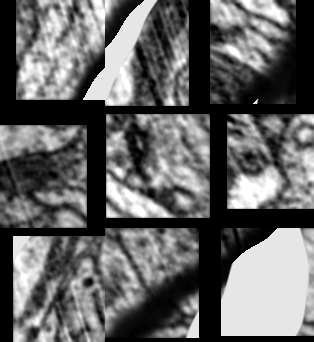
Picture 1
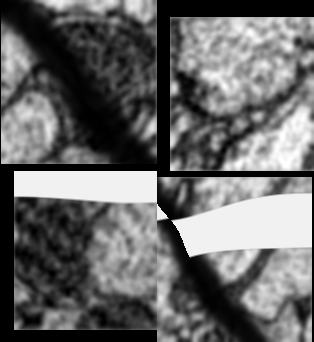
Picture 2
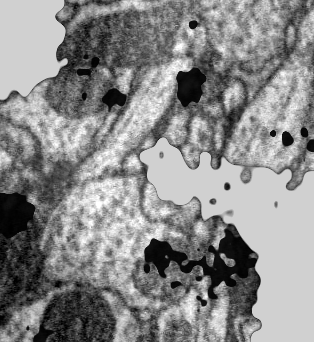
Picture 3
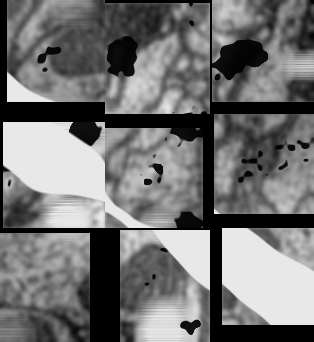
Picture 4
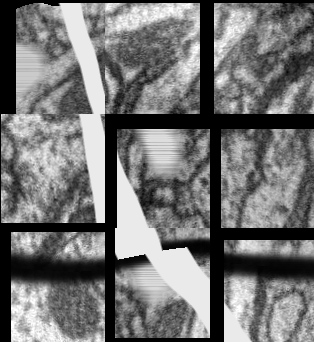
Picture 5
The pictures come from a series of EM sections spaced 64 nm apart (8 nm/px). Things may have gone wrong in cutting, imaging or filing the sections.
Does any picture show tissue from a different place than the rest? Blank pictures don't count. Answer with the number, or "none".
1

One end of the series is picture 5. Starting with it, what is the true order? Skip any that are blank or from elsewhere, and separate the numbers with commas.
5, 4, 3, 2

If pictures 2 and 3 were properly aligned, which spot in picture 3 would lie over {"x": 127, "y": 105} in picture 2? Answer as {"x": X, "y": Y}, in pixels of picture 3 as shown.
{"x": 154, "y": 73}

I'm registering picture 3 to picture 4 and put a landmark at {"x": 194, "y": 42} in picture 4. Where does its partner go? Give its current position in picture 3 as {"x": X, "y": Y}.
{"x": 207, "y": 56}

